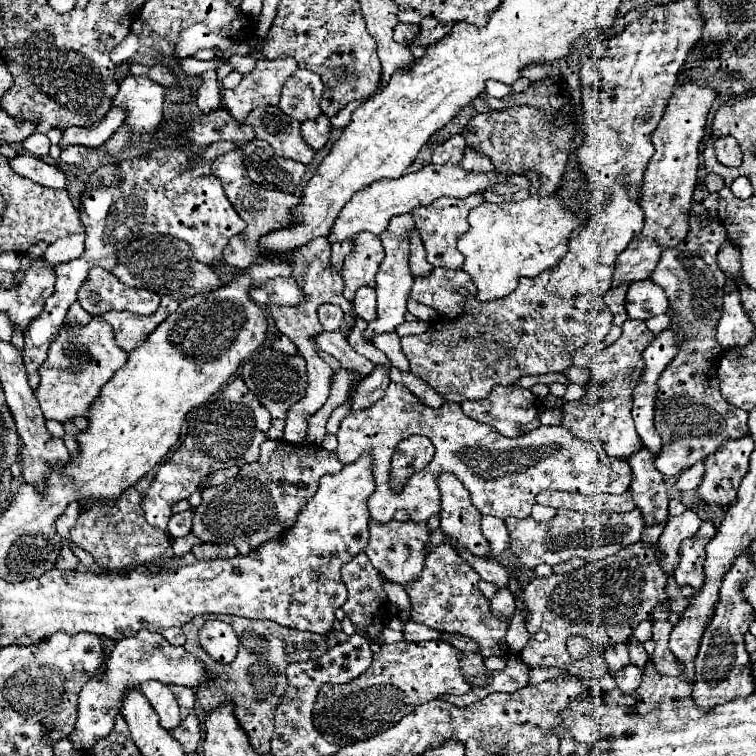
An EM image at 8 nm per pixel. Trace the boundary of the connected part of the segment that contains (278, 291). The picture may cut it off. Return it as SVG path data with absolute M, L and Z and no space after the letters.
M271 278L263 286L251 288L249 296L253 302L267 306L269 302L275 302L279 306L295 306L299 300L303 300L303 292L299 292L299 286L291 278Z

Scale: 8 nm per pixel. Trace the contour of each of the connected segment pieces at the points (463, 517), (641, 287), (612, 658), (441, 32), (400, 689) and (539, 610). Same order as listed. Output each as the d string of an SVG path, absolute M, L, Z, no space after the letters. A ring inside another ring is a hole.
M443 472L437 476L437 486L441 490L439 516L443 534L459 540L459 544L475 552L475 556L487 556L491 550L479 528L481 514L471 504L471 496L463 482L455 474Z
M639 280L629 284L627 298L625 298L625 310L629 318L649 320L657 314L665 314L667 308L669 302L663 288L659 288L651 280Z
M611 642L611 644L605 648L605 660L607 660L611 672L623 668L623 664L629 664L627 644L625 644L625 642Z
M425 18L423 22L419 22L419 34L409 42L409 46L427 46L431 42L435 42L449 33L449 28L453 24L441 24L439 20L435 18Z
M443 640L381 644L373 654L373 664L361 676L339 686L325 684L319 690L313 706L313 726L327 742L347 746L383 732L383 728L397 724L403 716L433 698L445 694L461 696L469 688L469 682L461 674L457 648L451 644Z
M637 542L613 556L607 556L599 562L587 562L585 566L569 572L569 574L551 574L547 578L533 578L521 592L517 606L527 608L527 630L535 634L545 630L549 638L545 642L537 642L533 636L527 646L521 650L521 658L537 666L557 666L565 668L569 674L581 678L590 688L589 691L599 695L598 679L607 672L607 664L603 660L603 648L611 640L629 640L633 630L641 620L649 620L651 612L657 604L665 602L665 586L667 576L661 572L657 564L657 556L653 546ZM583 636L591 638L593 650L589 658L573 660L565 648L567 638Z

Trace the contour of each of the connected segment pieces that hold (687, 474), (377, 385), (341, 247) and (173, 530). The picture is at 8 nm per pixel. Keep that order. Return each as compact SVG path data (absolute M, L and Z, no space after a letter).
M699 460L699 462L695 462L691 468L687 468L679 476L677 488L679 490L693 490L693 488L697 488L701 484L701 480L703 480L703 474L705 474L705 462Z
M377 366L369 376L365 376L355 390L353 396L353 410L363 410L377 400L383 398L387 386L389 386L389 370L385 366Z
M345 240L345 242L337 242L337 244L333 244L331 246L331 250L333 250L333 254L331 254L331 264L335 266L335 272L339 272L341 270L341 266L343 266L343 260L353 252L353 240Z
M187 510L187 512L179 512L179 514L173 514L171 520L169 520L169 526L167 526L167 532L171 538L179 538L179 536L187 536L191 532L191 520L193 520L193 512Z

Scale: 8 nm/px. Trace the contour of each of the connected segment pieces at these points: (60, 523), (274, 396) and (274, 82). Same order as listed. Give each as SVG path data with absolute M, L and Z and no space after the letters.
M69 504L67 512L57 520L57 532L63 536L65 542L71 542L69 540L69 530L75 526L77 516L79 516L79 506L77 504Z
M261 346L255 354L251 354L241 368L241 378L245 380L247 388L259 398L259 402L271 412L273 420L268 432L268 439L281 440L285 428L285 414L291 408L291 404L301 400L301 386L307 386L307 368L305 358L301 354L283 354L277 350L271 350L271 346Z
M282 56L282 59L269 62L257 62L257 68L243 76L239 86L221 92L225 108L237 122L243 122L249 112L259 106L277 106L283 82L297 70L294 58Z

